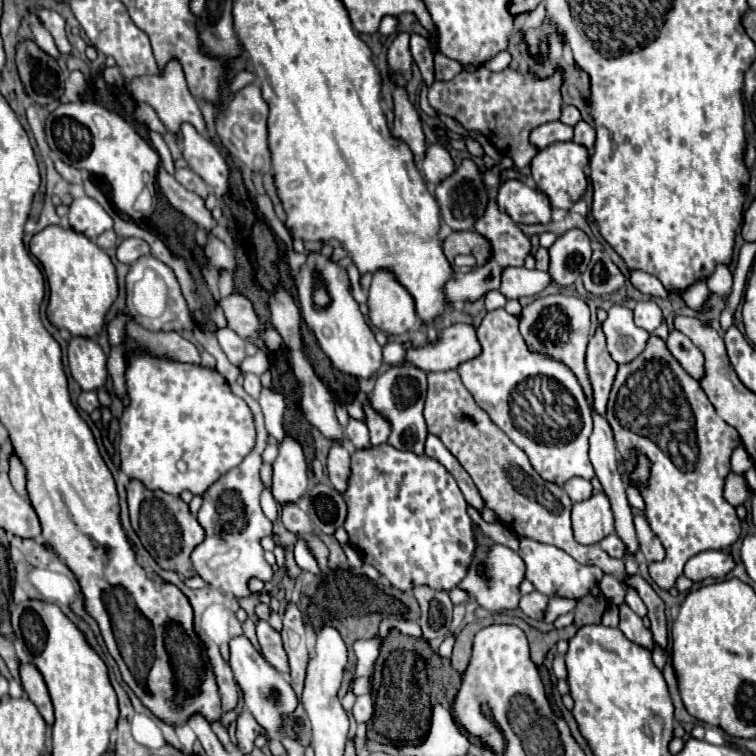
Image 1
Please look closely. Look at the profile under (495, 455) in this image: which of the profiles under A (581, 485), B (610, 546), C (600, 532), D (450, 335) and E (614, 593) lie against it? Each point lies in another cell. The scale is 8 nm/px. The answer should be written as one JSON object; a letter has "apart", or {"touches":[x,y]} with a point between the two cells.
{"A":{"touches":[567,494]},"B":{"touches":[608,553]},"C":{"touches":[573,532]},"D":{"touches":[443,370]},"E":{"touches":[617,579]}}

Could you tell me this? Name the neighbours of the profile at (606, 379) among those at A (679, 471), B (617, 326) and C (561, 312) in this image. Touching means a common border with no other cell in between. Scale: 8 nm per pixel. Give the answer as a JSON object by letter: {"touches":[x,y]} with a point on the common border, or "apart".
{"A":{"touches":[610,390]},"B":{"touches":[607,348]},"C":{"touches":[587,373]}}

